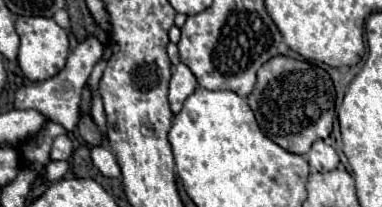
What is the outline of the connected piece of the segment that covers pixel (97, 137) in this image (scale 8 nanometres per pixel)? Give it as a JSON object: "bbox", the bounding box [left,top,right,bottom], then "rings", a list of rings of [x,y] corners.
{"bbox":[78,86,102,146],"rings":[[[86,86],[84,88],[84,96],[82,96],[82,118],[80,118],[80,124],[78,124],[78,130],[80,130],[80,136],[92,144],[92,146],[98,146],[100,140],[102,140],[102,134],[98,130],[98,126],[94,124],[92,116],[90,116],[90,102],[92,102],[92,92],[90,88]]]}

